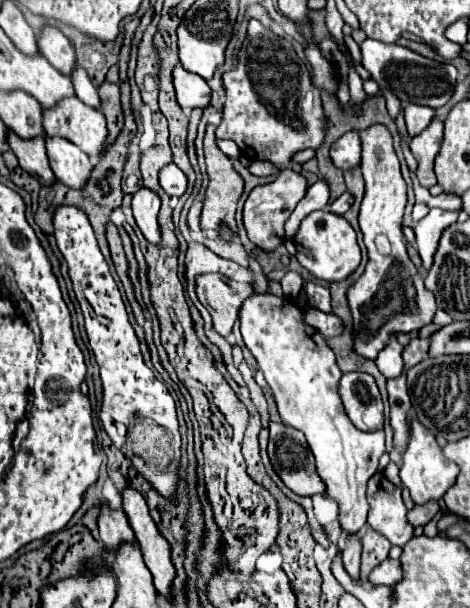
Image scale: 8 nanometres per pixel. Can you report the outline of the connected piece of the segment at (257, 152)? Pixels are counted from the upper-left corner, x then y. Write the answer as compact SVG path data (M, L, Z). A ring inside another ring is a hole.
M248 19L248 35L238 53L238 65L226 73L222 73L222 83L226 91L226 101L222 109L222 123L216 129L218 139L232 139L240 147L240 151L250 161L270 161L272 165L286 169L290 165L290 157L302 149L318 149L324 139L324 111L320 103L320 93L314 87L306 63L296 55L292 43L268 27L264 27L258 19ZM312 95L316 103L304 103L304 99Z

